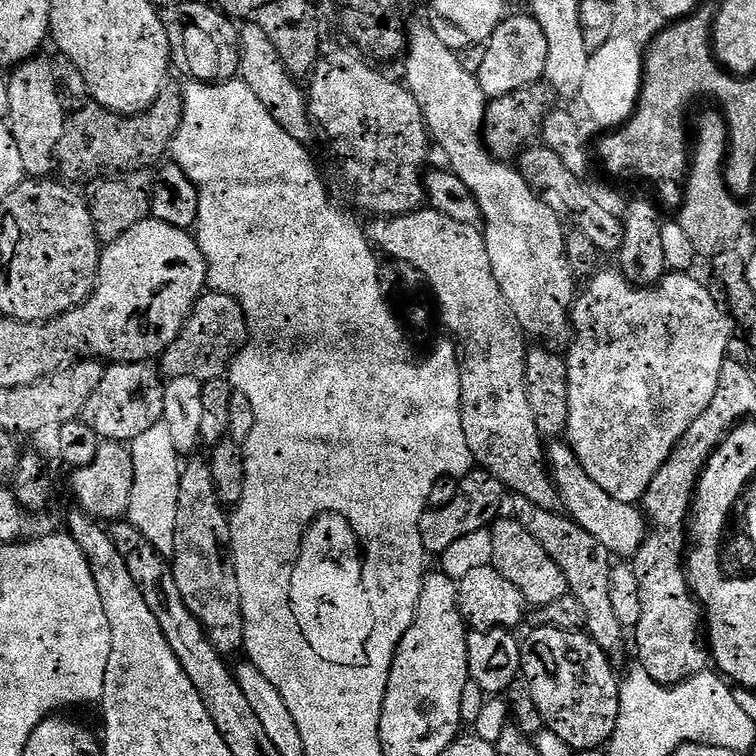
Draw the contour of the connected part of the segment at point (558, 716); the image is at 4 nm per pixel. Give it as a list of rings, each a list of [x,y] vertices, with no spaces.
[[[551,626],[533,627],[533,632],[523,637],[520,649],[522,680],[534,698],[542,714],[547,731],[558,734],[573,750],[586,748],[603,749],[612,739],[618,710],[620,709],[620,680],[614,669],[613,661],[592,640],[591,636],[580,630],[553,628]]]

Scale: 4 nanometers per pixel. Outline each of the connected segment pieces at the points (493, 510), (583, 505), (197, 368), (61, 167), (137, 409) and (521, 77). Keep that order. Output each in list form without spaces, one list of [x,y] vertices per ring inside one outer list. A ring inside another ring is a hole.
[[[473,470],[459,477],[457,494],[446,506],[429,507],[420,516],[420,537],[425,553],[439,554],[458,542],[458,538],[466,538],[466,534],[474,534],[474,530],[482,530],[496,523],[501,515],[500,507],[505,507],[506,489],[499,478],[492,472]]]
[[[549,443],[546,448],[546,459],[567,515],[576,520],[578,526],[582,526],[582,530],[594,534],[594,538],[598,538],[598,542],[602,542],[602,546],[606,546],[606,550],[613,557],[635,556],[636,551],[642,546],[644,535],[648,533],[649,521],[643,511],[636,504],[618,502],[618,498],[610,498],[610,494],[606,494],[606,490],[602,490],[602,486],[598,486],[598,482],[594,482],[590,474],[586,474],[571,444]]]
[[[205,291],[203,296],[196,299],[196,305],[188,316],[188,321],[174,342],[162,357],[165,369],[176,368],[180,374],[199,374],[204,378],[219,377],[222,372],[227,373],[236,353],[248,339],[248,327],[242,306],[234,298],[221,292]],[[168,367],[168,368],[167,368]]]
[[[172,86],[165,87],[160,97],[146,111],[135,116],[121,116],[120,113],[102,108],[95,102],[89,103],[88,107],[71,113],[64,121],[62,142],[58,142],[56,151],[56,168],[61,172],[59,175],[68,182],[76,182],[72,180],[91,182],[105,176],[122,176],[125,172],[143,172],[151,169],[157,162],[163,161],[171,149],[183,113],[184,97],[177,89],[175,92]]]
[[[152,360],[112,362],[105,367],[102,383],[94,394],[90,394],[90,402],[86,402],[82,417],[98,433],[101,441],[130,442],[138,438],[138,434],[150,430],[150,426],[163,421],[166,380],[160,377],[160,372],[161,365]]]
[[[509,15],[496,27],[494,34],[486,42],[486,58],[482,61],[482,70],[478,73],[485,97],[510,94],[528,84],[537,83],[546,70],[547,53],[546,34],[542,34],[542,26],[538,26],[535,16]]]

